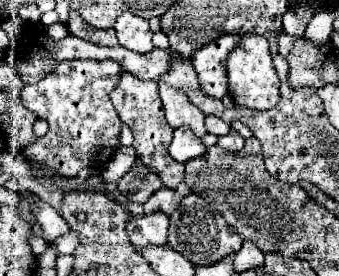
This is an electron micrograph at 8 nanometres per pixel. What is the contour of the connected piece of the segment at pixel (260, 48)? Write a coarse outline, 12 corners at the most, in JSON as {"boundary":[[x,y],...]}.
{"boundary":[[244,34],[228,56],[230,96],[274,108],[280,78],[268,40]]}

